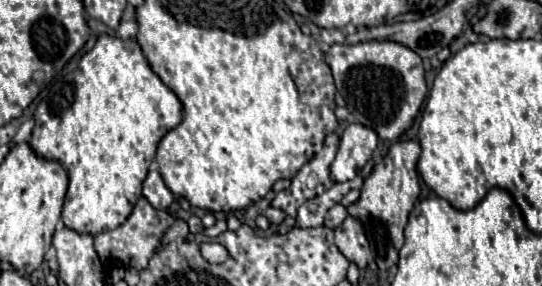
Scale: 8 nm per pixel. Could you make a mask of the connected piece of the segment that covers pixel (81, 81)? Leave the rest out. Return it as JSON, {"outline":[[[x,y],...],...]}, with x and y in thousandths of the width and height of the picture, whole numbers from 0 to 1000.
{"outline":[[[188,119],[177,161],[159,182],[144,245],[100,273],[81,315],[66,378],[66,441],[59,455],[59,524],[89,559],[107,559],[129,622],[114,769],[125,797],[159,818],[210,804],[232,776],[251,699],[262,685],[262,636],[269,629],[273,580],[288,545],[288,510],[306,462],[336,427],[336,357],[299,294],[280,252],[269,196],[251,140],[221,140],[218,126]]]}

